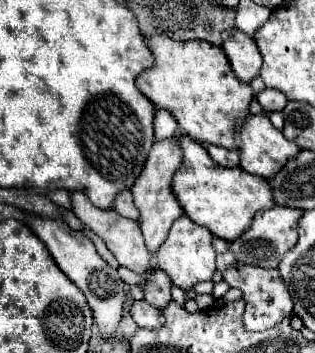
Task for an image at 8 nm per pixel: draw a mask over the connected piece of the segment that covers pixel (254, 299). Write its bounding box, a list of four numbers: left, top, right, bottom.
[223,265,293,331]

